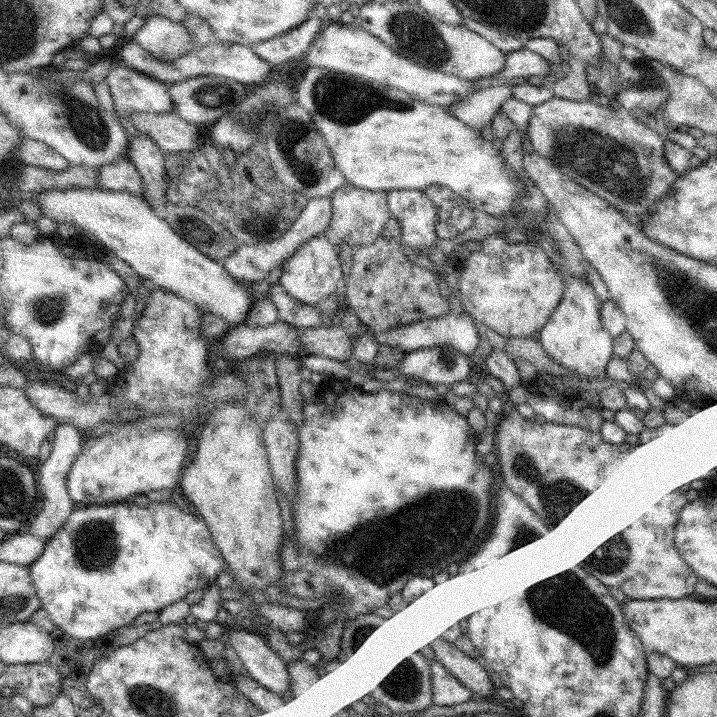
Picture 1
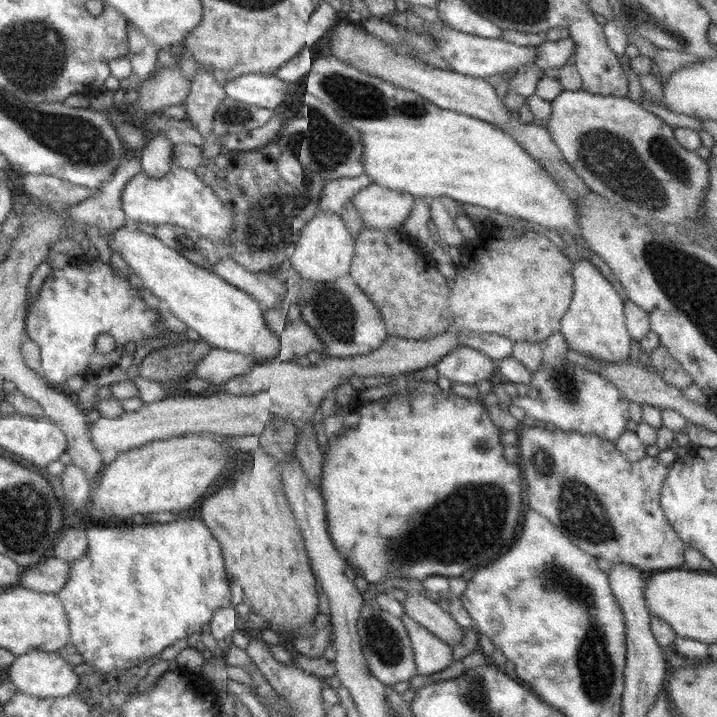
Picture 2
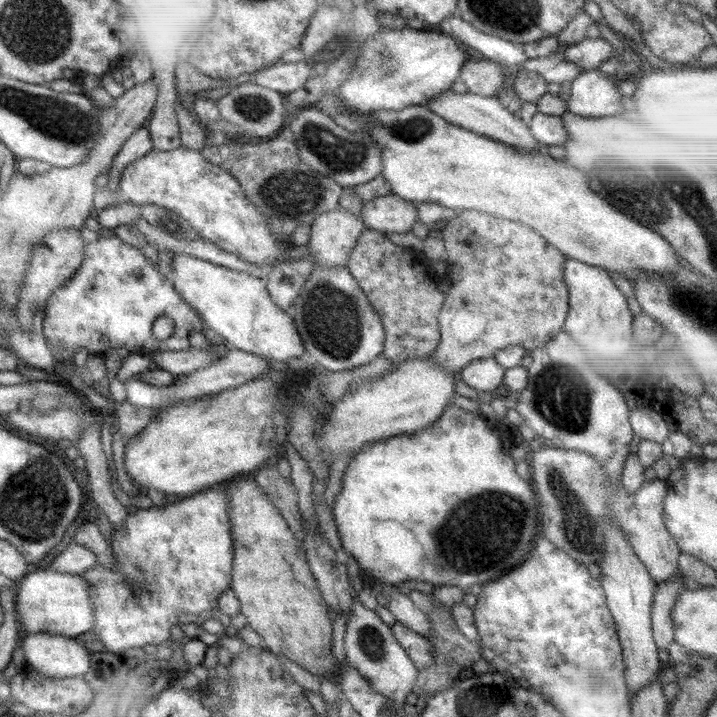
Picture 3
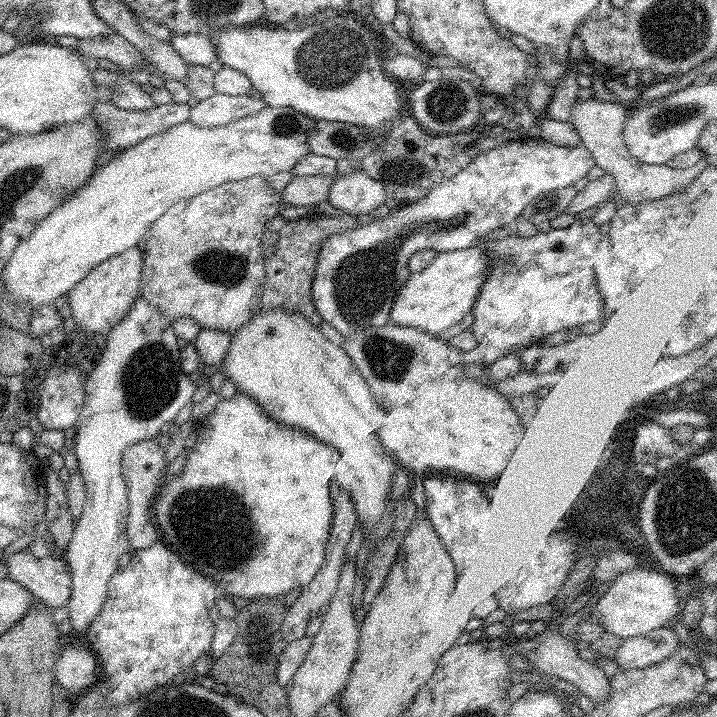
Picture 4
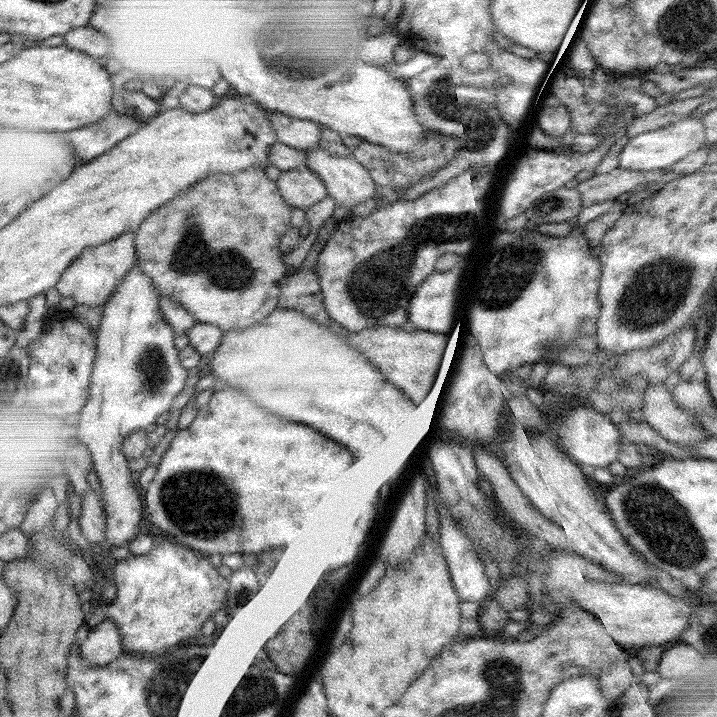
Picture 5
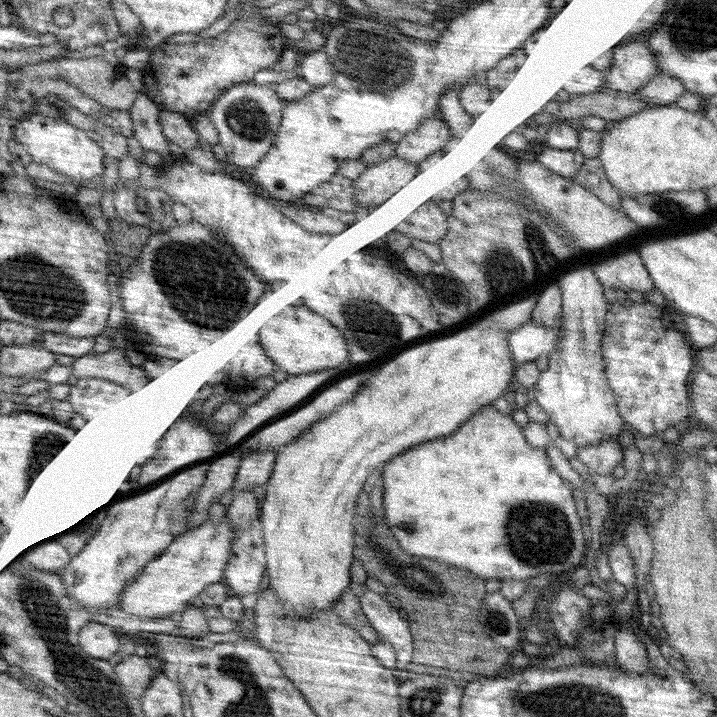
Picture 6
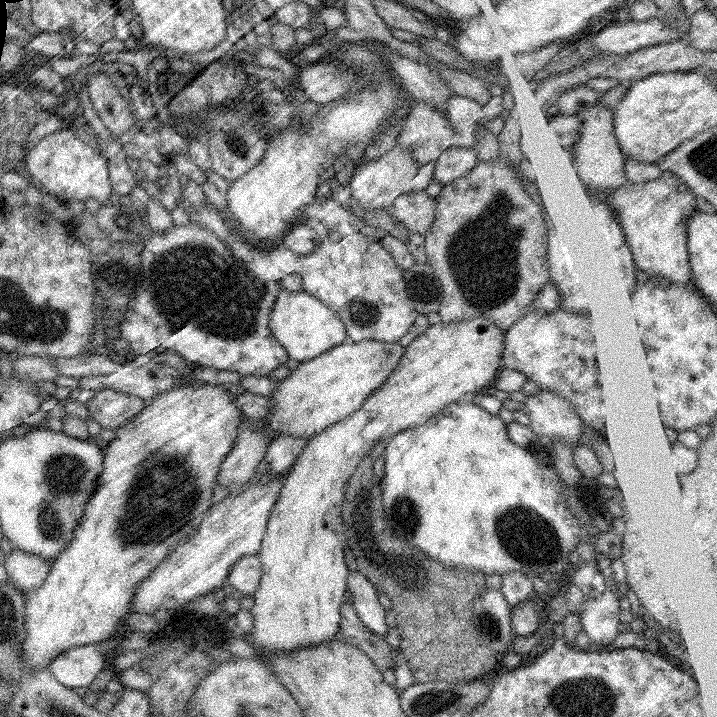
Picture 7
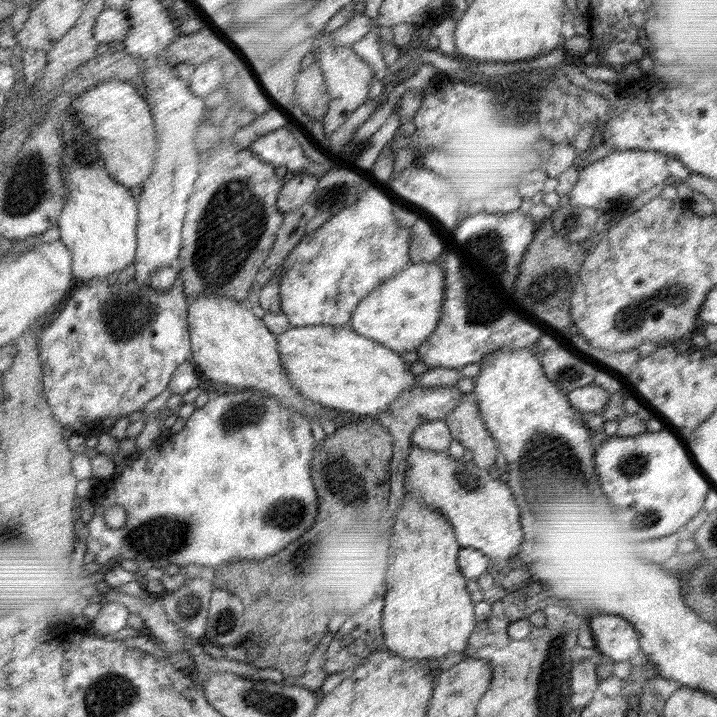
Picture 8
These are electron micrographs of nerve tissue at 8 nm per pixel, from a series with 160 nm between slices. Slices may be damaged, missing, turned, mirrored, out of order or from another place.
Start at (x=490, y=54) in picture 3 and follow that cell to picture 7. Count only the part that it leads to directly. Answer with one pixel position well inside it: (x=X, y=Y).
(x=619, y=38)

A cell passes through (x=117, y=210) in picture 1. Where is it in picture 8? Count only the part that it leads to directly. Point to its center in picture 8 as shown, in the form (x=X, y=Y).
(x=401, y=313)

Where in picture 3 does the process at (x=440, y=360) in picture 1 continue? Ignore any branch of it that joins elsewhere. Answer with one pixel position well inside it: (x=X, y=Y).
(x=485, y=375)

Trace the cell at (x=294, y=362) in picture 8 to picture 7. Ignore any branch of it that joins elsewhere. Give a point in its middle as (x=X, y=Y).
(x=320, y=392)

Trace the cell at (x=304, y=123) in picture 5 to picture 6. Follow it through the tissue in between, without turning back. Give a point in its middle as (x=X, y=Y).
(x=433, y=134)

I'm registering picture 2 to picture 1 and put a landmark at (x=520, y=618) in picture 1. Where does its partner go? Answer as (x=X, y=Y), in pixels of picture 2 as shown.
(x=509, y=590)

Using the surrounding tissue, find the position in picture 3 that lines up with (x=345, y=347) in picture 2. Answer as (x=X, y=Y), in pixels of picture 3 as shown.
(x=344, y=360)

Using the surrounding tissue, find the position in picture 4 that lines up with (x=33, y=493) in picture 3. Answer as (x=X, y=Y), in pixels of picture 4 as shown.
(x=703, y=509)

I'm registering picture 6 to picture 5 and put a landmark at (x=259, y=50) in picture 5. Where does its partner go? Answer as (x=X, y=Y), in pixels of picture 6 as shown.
(x=419, y=72)

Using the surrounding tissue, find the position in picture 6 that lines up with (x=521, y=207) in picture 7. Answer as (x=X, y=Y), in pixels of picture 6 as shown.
(x=539, y=228)

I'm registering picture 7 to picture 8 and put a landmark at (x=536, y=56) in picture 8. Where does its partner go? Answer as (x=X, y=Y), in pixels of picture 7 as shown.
(x=162, y=53)

